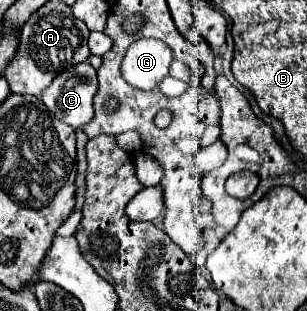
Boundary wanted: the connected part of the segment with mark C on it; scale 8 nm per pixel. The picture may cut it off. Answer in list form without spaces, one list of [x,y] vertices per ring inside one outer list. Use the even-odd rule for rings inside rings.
[[[84,61],[58,75],[48,89],[42,91],[40,99],[56,115],[56,119],[80,129],[94,115],[92,97],[96,93],[98,79],[96,69]]]

